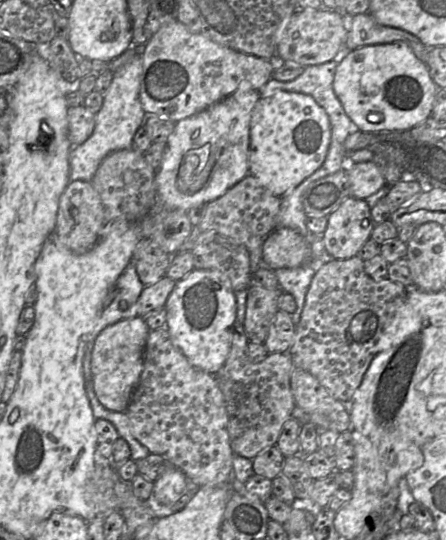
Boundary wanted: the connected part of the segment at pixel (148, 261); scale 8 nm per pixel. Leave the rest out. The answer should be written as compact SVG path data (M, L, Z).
M142 239L135 249L132 263L144 287L157 283L166 275L172 256L152 240Z

